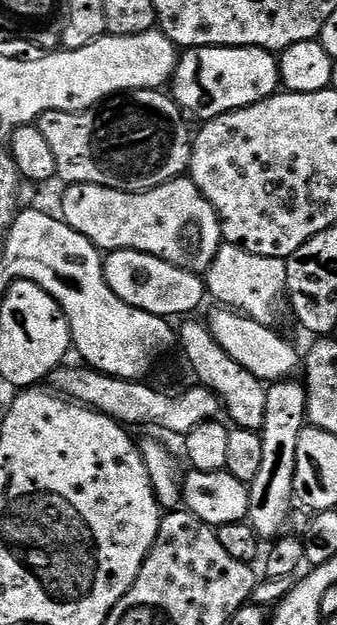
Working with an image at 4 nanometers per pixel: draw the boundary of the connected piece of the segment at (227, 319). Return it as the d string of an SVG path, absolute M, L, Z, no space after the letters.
M216 310L210 313L209 319L207 318L209 332L215 337L215 341L219 341L219 345L223 345L224 351L229 356L235 357L235 361L243 365L243 369L247 369L266 385L286 380L289 376L296 376L293 375L296 371L298 374L299 355L297 359L296 349L275 331L276 329L267 324L260 324L259 321L238 311Z

